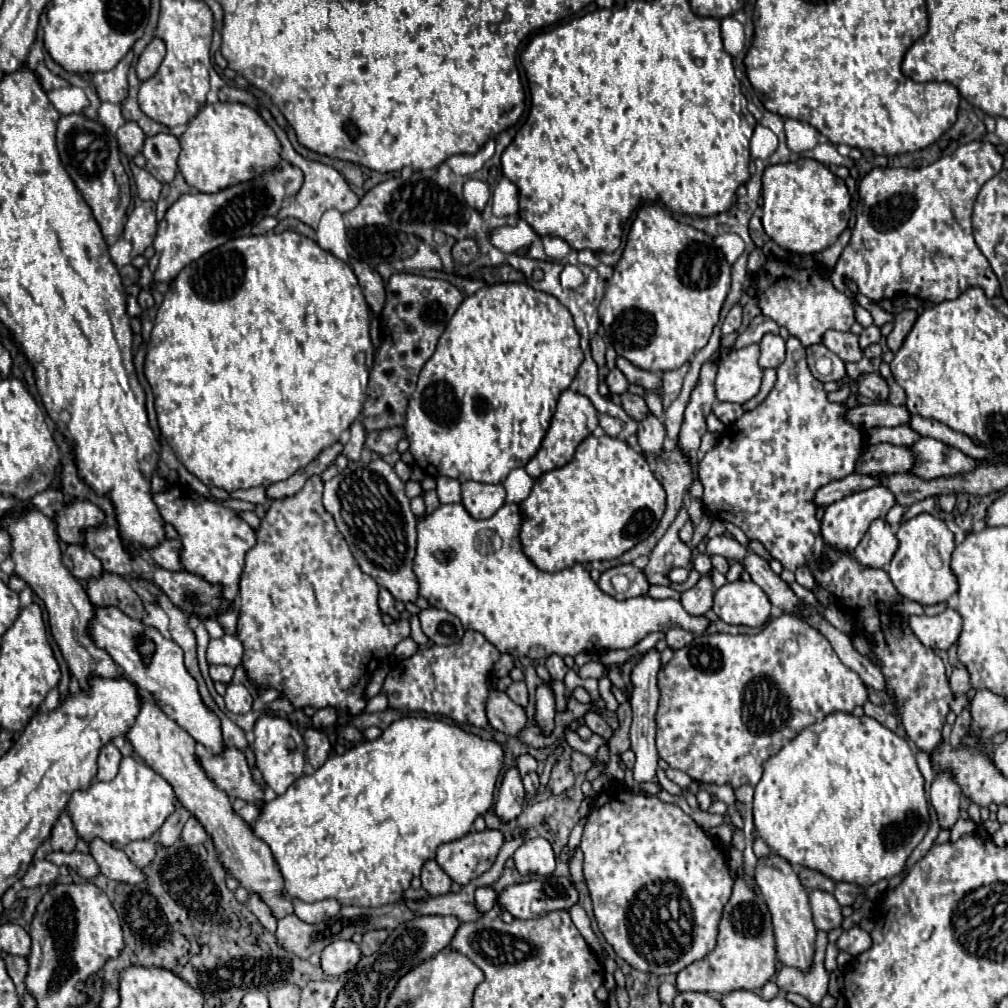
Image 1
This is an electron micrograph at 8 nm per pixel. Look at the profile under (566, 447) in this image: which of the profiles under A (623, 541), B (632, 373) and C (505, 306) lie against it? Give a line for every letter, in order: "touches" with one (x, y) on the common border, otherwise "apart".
A: touches (566, 462)
B: apart
C: touches (547, 429)

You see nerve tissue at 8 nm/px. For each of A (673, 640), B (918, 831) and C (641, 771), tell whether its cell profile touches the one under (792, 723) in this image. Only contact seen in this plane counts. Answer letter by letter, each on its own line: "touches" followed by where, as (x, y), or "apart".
A: touches (685, 646)
B: touches (795, 736)
C: touches (656, 713)

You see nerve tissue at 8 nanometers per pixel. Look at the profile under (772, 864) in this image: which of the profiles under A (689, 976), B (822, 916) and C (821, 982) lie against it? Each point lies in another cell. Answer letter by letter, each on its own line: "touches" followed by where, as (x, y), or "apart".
A: touches (772, 926)
B: touches (811, 911)
C: touches (811, 959)

